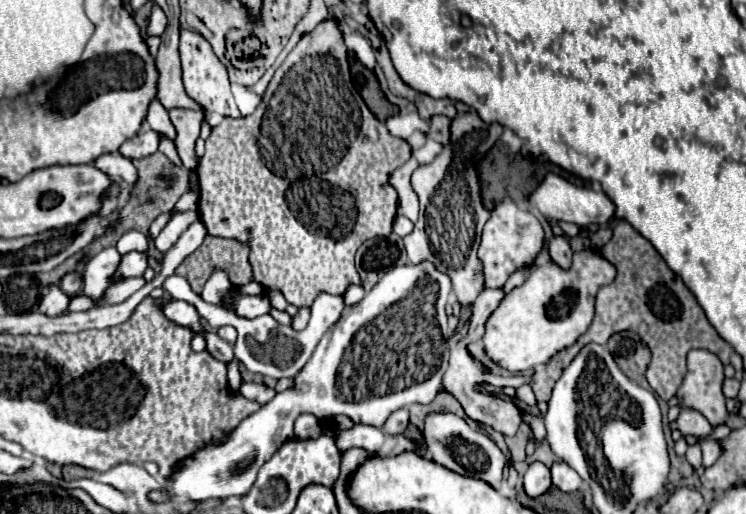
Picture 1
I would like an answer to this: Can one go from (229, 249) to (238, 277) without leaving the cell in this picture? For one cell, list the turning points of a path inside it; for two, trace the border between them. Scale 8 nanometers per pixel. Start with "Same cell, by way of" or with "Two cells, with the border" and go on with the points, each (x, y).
Same cell, by way of (229, 264)

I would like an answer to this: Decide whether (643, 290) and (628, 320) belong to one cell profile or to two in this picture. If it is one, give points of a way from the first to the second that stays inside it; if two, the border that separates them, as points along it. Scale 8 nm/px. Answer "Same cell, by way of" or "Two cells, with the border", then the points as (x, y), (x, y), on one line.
Same cell, by way of (635, 305)

